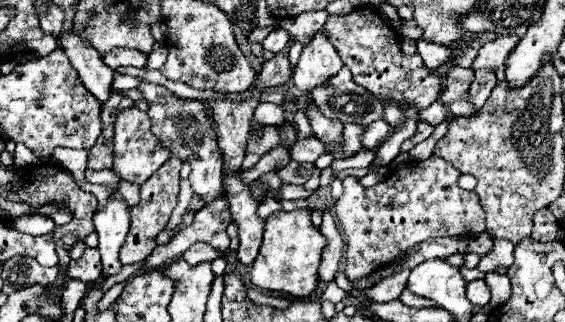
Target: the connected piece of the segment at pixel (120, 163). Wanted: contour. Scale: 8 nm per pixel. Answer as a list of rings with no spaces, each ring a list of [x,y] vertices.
[[[137,106],[119,110],[115,114],[115,126],[113,126],[113,172],[119,174],[127,182],[143,184],[167,158],[169,150],[151,134],[151,122],[147,112],[141,112]]]

